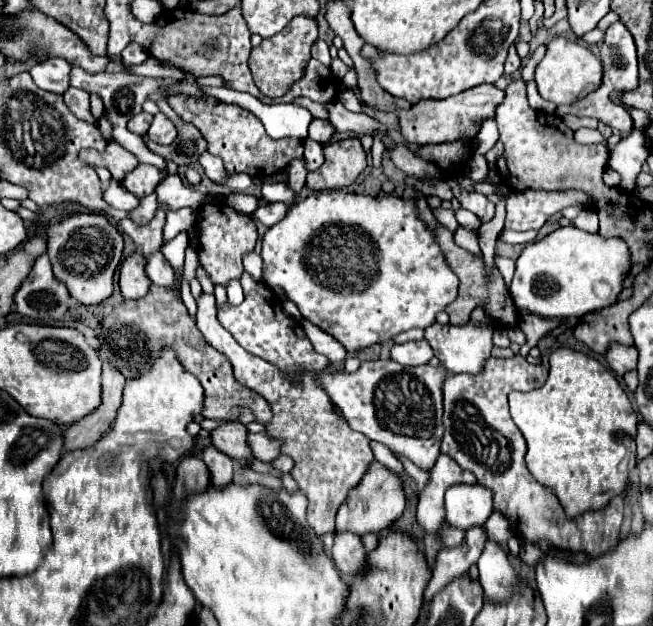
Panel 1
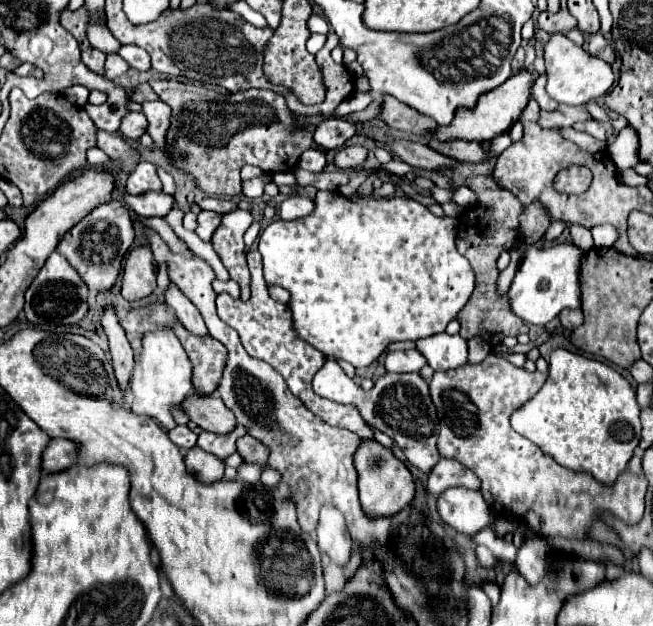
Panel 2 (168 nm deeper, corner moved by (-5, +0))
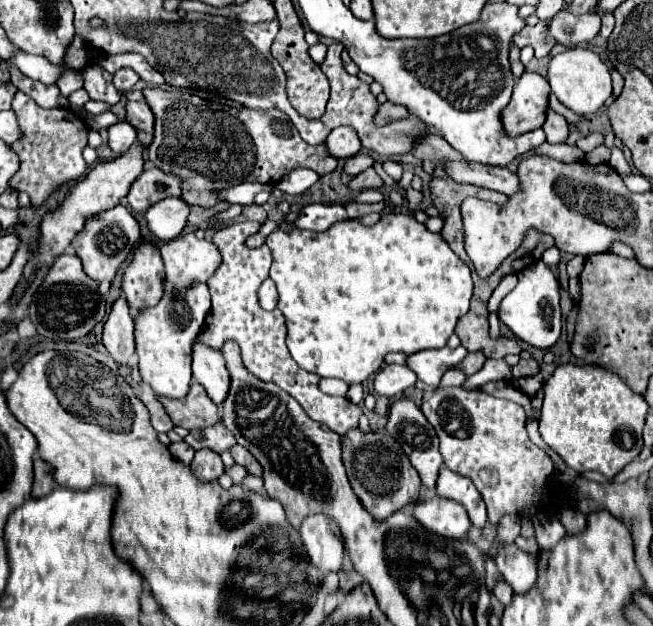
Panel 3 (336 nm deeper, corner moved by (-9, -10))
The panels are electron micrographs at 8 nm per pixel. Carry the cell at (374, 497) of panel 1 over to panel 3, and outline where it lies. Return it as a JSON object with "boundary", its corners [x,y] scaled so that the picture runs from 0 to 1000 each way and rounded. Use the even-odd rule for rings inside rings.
{"boundary":[[[553,685],[531,688],[522,698],[525,714],[525,743],[531,752],[531,765],[556,804],[556,810],[580,832],[593,829],[599,819],[617,813],[642,794],[642,759],[626,740],[626,730],[617,724],[614,711],[593,692],[556,692]]]}

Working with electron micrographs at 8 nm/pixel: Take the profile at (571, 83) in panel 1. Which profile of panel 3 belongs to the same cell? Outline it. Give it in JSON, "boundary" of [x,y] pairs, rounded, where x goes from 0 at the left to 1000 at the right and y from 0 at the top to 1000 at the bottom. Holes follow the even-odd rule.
{"boundary":[[[881,75],[881,78],[871,78],[871,81],[853,85],[841,97],[838,129],[841,129],[844,142],[847,142],[847,149],[853,152],[853,158],[865,171],[881,177],[884,184],[911,181],[936,155],[936,117],[933,117],[933,107],[905,78]]]}

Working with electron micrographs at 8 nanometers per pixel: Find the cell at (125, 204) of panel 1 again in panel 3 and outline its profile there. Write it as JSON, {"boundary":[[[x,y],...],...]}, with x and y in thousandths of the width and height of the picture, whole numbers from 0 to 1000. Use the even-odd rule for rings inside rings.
{"boundary":[[[259,315],[225,334],[222,350],[240,382],[262,385],[277,375],[289,347],[289,327],[277,315]]]}

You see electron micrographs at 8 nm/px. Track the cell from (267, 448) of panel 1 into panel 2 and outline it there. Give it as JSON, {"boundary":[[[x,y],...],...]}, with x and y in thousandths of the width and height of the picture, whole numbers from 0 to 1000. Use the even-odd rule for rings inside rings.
{"boundary":[[[384,695],[363,701],[363,720],[369,724],[372,733],[378,733],[378,740],[406,743],[409,733],[412,733],[412,717],[406,717],[406,711],[400,711],[400,704],[394,704]]]}

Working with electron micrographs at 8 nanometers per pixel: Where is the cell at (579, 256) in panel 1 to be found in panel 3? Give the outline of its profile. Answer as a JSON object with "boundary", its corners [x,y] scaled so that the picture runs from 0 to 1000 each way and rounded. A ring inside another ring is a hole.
{"boundary":[[[822,417],[816,427],[807,427],[804,433],[792,436],[795,452],[792,458],[767,481],[764,487],[764,513],[773,516],[786,535],[813,554],[822,558],[841,558],[853,548],[859,538],[859,494],[856,494],[856,449],[847,442],[844,430]]]}

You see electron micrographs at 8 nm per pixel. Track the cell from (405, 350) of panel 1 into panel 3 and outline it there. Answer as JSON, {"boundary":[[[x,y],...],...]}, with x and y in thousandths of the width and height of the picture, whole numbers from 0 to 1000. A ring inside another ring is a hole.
{"boundary":[[[587,583],[574,599],[571,621],[580,631],[605,634],[608,628],[617,628],[623,618],[636,615],[636,609],[639,599],[623,583]]]}

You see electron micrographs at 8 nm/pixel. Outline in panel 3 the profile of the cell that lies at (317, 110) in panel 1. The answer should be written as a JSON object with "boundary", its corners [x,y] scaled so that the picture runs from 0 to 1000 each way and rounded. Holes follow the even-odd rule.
{"boundary":[[[591,161],[580,168],[577,184],[574,185],[576,200],[587,201],[605,190],[619,188],[623,184],[623,171],[620,168],[608,168]]]}

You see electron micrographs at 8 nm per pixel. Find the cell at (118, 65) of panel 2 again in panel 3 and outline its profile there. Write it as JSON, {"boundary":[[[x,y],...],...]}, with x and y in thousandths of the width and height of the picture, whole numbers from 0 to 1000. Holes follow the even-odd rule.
{"boundary":[[[191,107],[191,110],[182,110],[176,120],[173,120],[173,133],[176,133],[176,139],[182,142],[182,145],[198,145],[198,142],[204,142],[204,136],[213,129],[213,120],[204,113],[204,110],[198,110],[198,107]]]}

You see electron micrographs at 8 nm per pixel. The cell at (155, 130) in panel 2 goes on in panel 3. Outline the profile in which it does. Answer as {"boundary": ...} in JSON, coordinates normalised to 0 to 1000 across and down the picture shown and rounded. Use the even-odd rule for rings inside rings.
{"boundary":[[[194,161],[191,165],[191,190],[194,196],[201,196],[207,206],[234,212],[234,181],[228,177],[222,161]]]}

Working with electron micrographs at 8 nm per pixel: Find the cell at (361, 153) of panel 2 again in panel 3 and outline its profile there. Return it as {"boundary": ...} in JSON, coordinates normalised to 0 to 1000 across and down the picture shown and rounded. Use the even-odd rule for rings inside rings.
{"boundary":[[[547,244],[547,248],[541,248],[541,251],[534,251],[534,254],[528,257],[528,276],[544,283],[544,280],[556,276],[559,270],[565,270],[571,260],[574,260],[574,257],[571,257],[568,248],[562,248],[562,244]]]}

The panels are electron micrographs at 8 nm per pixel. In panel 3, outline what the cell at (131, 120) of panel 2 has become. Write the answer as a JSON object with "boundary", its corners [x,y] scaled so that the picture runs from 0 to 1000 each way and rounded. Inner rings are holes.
{"boundary":[[[185,193],[185,196],[176,196],[164,206],[167,219],[164,219],[164,235],[176,244],[191,244],[207,225],[210,225],[210,209],[194,196],[194,193]]]}

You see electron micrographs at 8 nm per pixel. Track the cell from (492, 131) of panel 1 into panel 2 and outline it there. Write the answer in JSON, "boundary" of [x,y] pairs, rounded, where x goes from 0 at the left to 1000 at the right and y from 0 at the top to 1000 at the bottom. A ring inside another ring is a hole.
{"boundary":[[[767,212],[767,216],[761,216],[758,222],[752,222],[749,241],[752,241],[752,244],[758,244],[758,248],[764,248],[767,241],[773,241],[773,235],[776,235],[776,232],[783,232],[783,222],[779,222],[779,216],[776,216],[776,212]]]}

